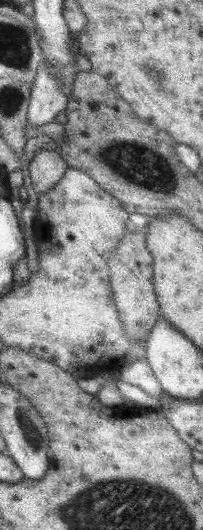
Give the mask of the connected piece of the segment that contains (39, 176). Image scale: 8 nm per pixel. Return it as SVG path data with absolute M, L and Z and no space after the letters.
M40 149L34 154L29 165L29 177L34 197L50 190L68 168L65 160L56 151Z

